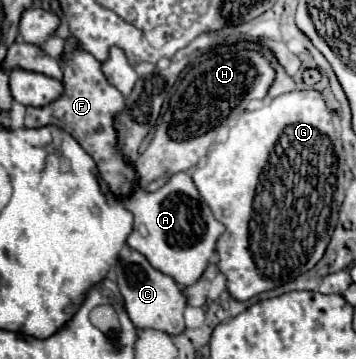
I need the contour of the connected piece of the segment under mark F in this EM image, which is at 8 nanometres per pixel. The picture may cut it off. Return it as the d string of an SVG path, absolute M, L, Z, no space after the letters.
M66 40L64 58L66 58L66 64L62 66L64 94L48 106L42 106L42 108L28 106L26 108L26 128L42 128L42 126L52 124L52 126L66 130L94 158L98 172L100 172L102 180L110 186L110 190L116 196L126 198L126 196L130 196L130 192L134 192L138 178L136 178L132 164L126 164L126 160L118 148L118 138L114 132L114 118L118 116L118 112L122 112L124 96L128 96L132 92L132 88L138 80L138 74L134 72L134 68L130 66L130 62L126 60L126 56L120 48L112 48L110 58L104 64L100 64L94 56L80 50L76 40Z

